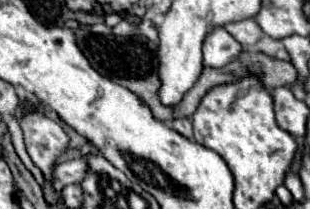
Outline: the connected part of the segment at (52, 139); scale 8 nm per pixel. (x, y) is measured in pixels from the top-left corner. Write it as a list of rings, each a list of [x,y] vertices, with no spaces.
[[[34,111],[22,115],[20,127],[24,131],[28,155],[42,169],[46,181],[50,181],[50,169],[54,167],[56,157],[68,149],[68,135],[56,121]]]

